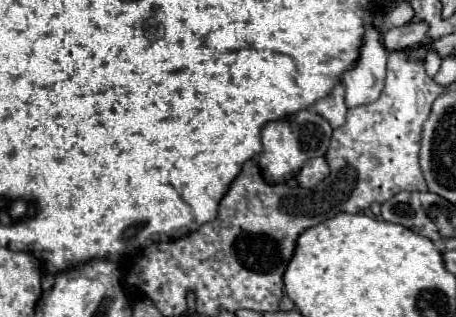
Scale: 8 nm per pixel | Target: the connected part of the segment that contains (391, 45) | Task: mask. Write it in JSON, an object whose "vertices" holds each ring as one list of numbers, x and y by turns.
{"vertices":[[412,21,402,27,394,27,384,33,384,47,388,51,400,51,400,49,414,49,420,47,424,41,428,41,428,25,424,21]]}

